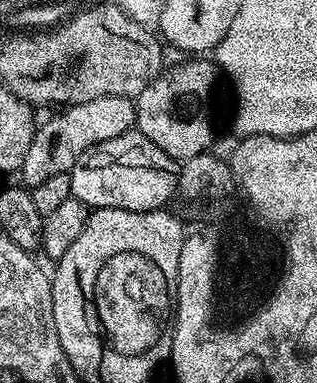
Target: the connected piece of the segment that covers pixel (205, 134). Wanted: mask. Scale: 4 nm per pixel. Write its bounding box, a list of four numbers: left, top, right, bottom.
[134,57,217,161]

